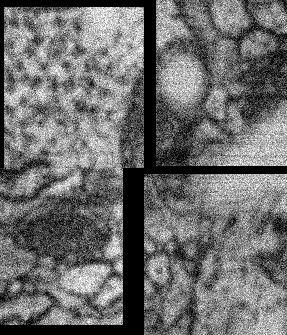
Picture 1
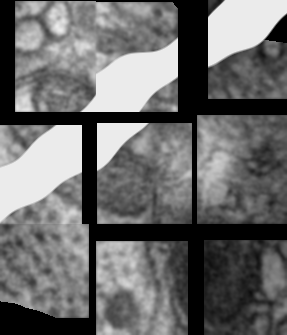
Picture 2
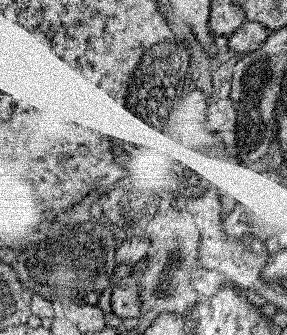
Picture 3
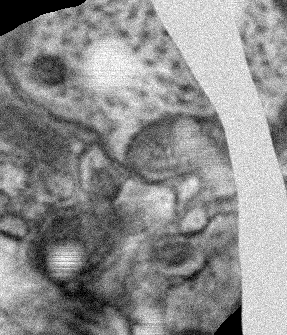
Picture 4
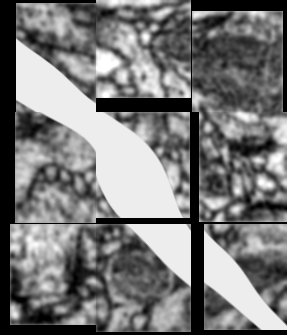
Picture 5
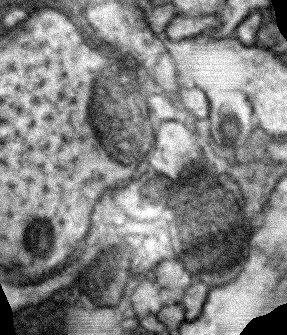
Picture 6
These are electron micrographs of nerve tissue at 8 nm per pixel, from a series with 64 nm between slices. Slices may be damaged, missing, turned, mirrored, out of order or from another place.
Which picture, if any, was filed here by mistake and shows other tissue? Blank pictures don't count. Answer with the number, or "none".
5

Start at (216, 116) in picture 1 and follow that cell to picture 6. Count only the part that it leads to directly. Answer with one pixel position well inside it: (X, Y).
(162, 108)

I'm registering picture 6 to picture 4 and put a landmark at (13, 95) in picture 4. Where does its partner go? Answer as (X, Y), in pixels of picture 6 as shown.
(62, 273)

